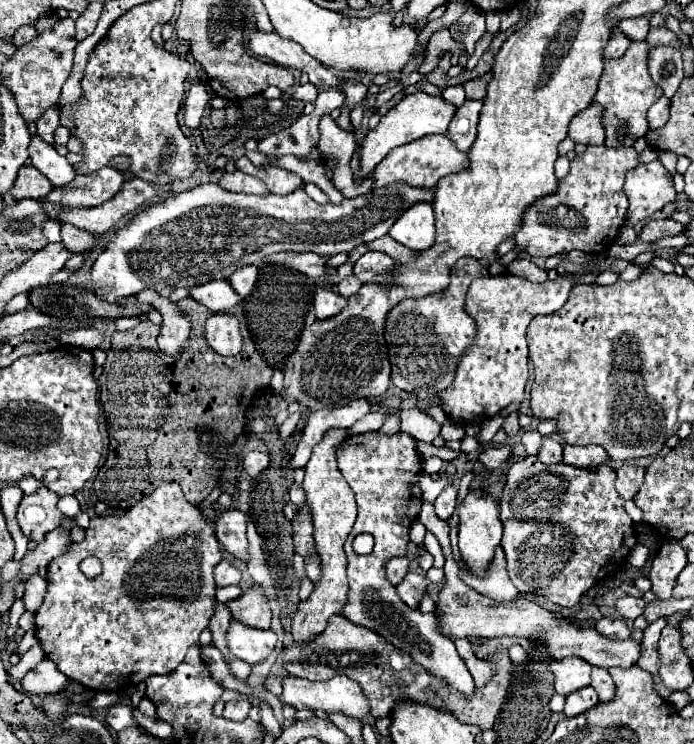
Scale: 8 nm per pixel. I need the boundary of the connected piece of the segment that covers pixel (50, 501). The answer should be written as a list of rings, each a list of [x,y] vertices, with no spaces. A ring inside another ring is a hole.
[[[40,485],[36,493],[22,497],[22,501],[18,505],[16,521],[28,539],[42,543],[46,533],[50,533],[52,529],[56,529],[60,525],[64,515],[56,507],[58,499],[60,499],[60,495],[52,493],[44,485]]]

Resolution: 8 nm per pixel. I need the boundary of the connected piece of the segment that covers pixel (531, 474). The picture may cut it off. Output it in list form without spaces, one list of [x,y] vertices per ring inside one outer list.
[[[524,457],[508,469],[498,515],[504,525],[500,547],[506,555],[508,575],[520,593],[536,595],[560,607],[574,607],[596,581],[624,565],[626,555],[636,545],[636,537],[634,523],[624,511],[624,499],[614,489],[614,479],[616,473],[610,465],[584,471],[566,463],[548,467],[538,457]]]

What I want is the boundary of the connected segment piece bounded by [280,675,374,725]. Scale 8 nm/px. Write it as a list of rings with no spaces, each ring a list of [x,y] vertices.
[[[336,675],[328,681],[308,681],[308,679],[298,679],[298,677],[288,677],[282,681],[282,695],[280,695],[280,701],[288,707],[294,707],[294,709],[320,709],[320,711],[326,711],[326,713],[344,713],[344,715],[350,715],[350,717],[356,717],[360,721],[368,721],[370,725],[374,725],[374,717],[370,715],[370,705],[368,705],[368,699],[364,695],[364,691],[360,689],[360,685],[344,675]]]

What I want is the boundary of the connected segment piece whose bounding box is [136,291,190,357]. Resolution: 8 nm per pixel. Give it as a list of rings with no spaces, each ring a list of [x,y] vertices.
[[[142,291],[136,295],[136,299],[140,299],[142,303],[150,303],[152,307],[156,307],[162,313],[164,325],[161,326],[157,339],[158,346],[164,354],[179,357],[180,349],[186,345],[186,341],[190,337],[188,317],[180,315],[176,303],[168,301],[166,297],[158,295],[156,291]]]

